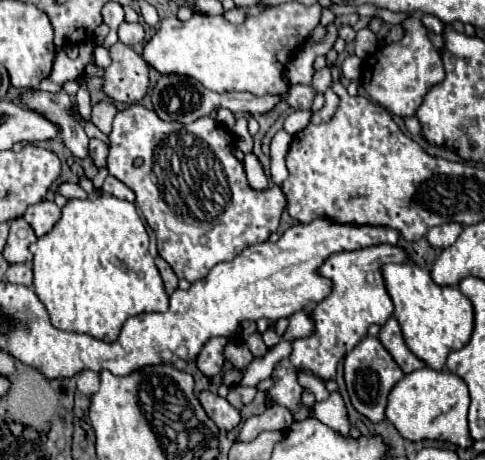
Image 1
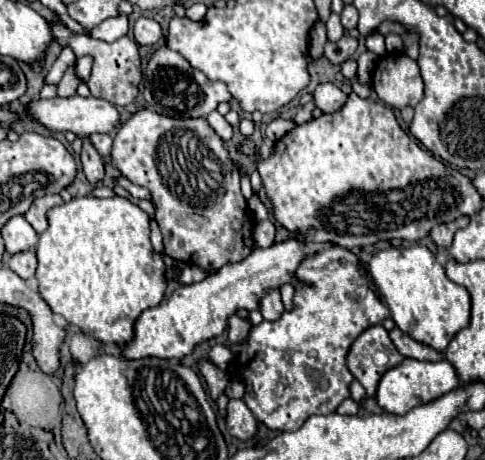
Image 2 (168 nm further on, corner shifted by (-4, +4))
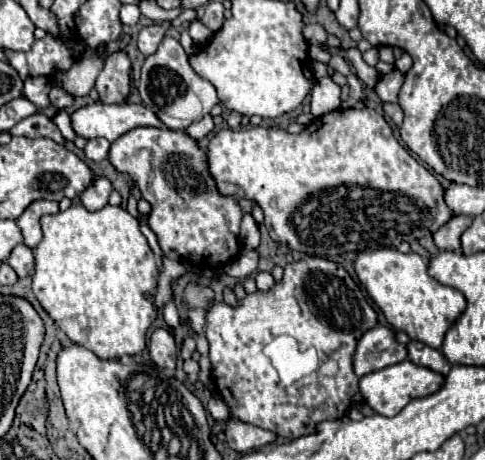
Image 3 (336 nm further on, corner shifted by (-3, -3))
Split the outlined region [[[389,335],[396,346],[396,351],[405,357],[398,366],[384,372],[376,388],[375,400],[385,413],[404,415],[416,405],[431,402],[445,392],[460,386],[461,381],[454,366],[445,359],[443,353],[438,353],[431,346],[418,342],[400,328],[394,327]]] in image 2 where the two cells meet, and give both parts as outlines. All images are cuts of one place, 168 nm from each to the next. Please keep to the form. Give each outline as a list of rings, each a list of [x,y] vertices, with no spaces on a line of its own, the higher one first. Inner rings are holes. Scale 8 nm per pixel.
[[[394,327],[389,335],[394,346],[396,346],[396,351],[401,352],[405,358],[431,362],[445,359],[443,353],[438,353],[431,346],[424,345],[423,342],[418,342],[412,336],[402,332],[400,328]]]
[[[405,358],[395,368],[389,368],[380,378],[376,388],[375,400],[385,413],[404,415],[416,405],[431,402],[445,392],[460,386],[460,378],[454,366],[443,359],[436,362]]]

